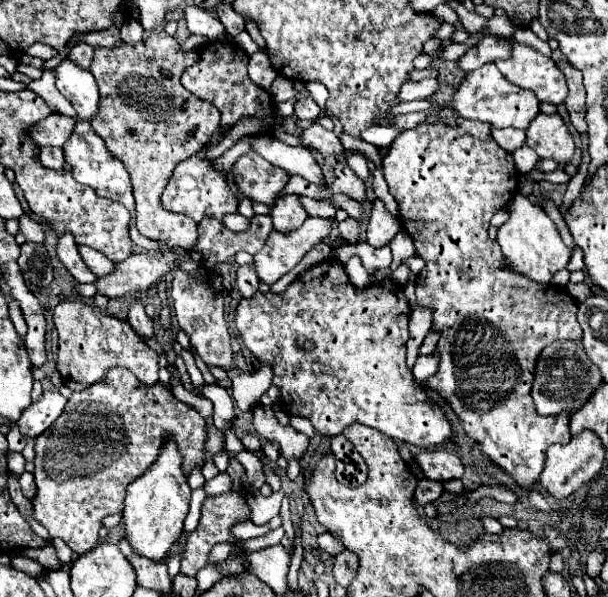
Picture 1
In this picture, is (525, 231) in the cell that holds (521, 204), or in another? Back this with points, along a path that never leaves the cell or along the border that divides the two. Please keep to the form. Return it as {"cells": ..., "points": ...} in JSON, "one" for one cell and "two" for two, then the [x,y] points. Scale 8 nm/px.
{"cells":"one","points":[[521,218]]}

